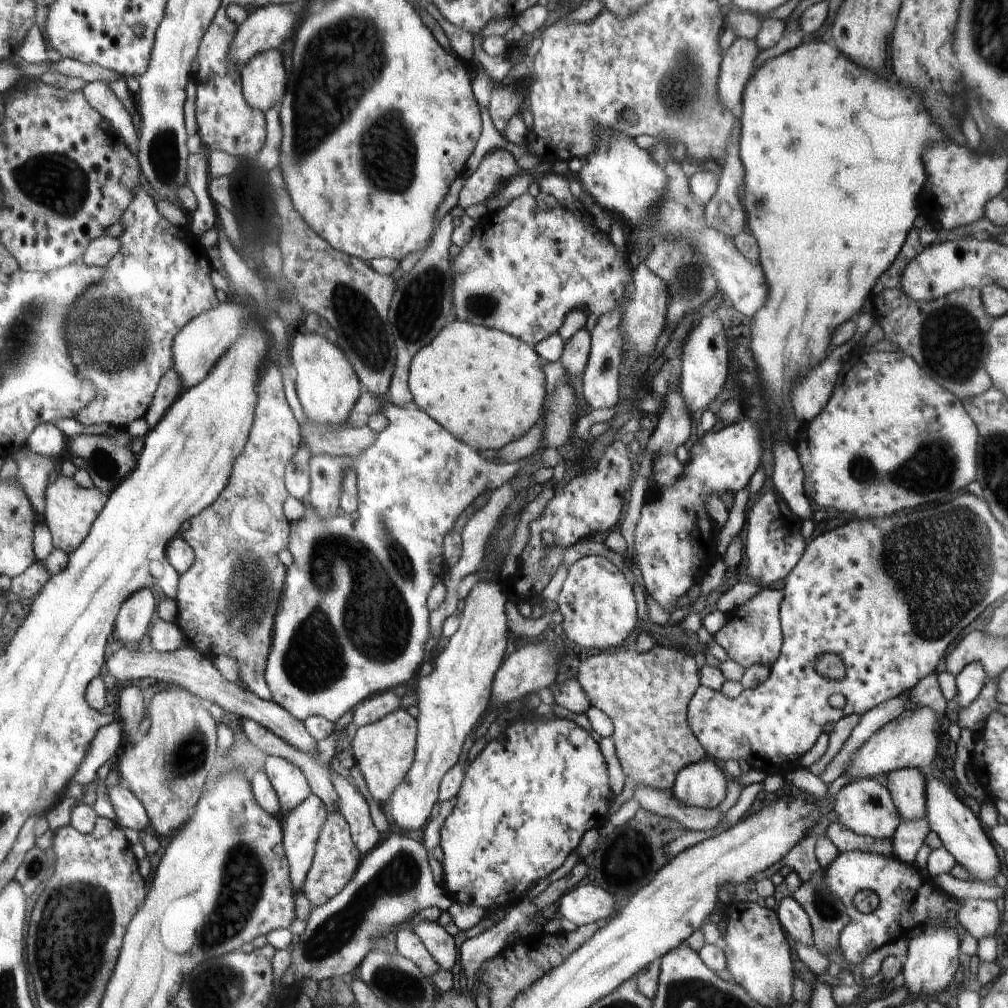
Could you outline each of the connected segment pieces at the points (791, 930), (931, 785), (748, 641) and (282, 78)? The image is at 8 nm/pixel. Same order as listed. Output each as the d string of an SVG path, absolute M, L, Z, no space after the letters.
M782 898L775 912L791 942L804 946L814 945L813 928L808 914L794 898Z
M929 769L923 771L928 780L926 820L930 831L940 836L943 846L954 860L966 868L966 872L970 874L970 881L994 885L1000 862L994 846L980 825L976 811L960 801L954 787L950 788L942 780L934 778Z
M762 589L760 594L750 598L746 604L727 614L727 621L723 628L713 634L715 641L726 650L731 661L747 669L750 666L772 666L780 656L782 648L782 631L779 619L779 608L784 598L784 590Z
M278 49L258 54L240 69L240 74L244 98L254 110L265 114L270 106L282 102L284 90L287 90L286 72Z

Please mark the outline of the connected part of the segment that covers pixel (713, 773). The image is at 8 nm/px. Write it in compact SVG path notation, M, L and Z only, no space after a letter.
M715 762L688 765L675 778L671 791L678 802L690 808L715 809L726 798L728 779Z

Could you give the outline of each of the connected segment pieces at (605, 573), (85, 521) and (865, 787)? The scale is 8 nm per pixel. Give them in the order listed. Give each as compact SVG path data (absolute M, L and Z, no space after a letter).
M585 556L568 567L556 604L563 616L561 623L566 636L586 649L604 650L606 646L622 644L638 620L632 586L616 565L602 556Z
M60 473L58 480L48 486L46 490L46 516L48 528L52 530L56 548L64 552L75 553L84 544L92 527L99 520L99 515L108 504L110 496L104 494L100 488L88 488L79 483L75 477L68 477Z
M876 778L855 780L844 786L834 797L836 799L834 799L834 811L838 822L848 826L856 834L891 840L895 830L903 822L903 816L891 798L891 791Z

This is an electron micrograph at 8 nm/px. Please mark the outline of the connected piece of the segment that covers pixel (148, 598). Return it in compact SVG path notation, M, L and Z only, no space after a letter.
M146 587L139 590L130 600L126 601L123 609L120 610L116 634L120 638L122 645L136 648L135 645L137 642L140 642L140 640L152 630L154 616L156 616L156 612L158 612L158 604L156 604L156 600L154 600L154 592L152 592L152 589L152 587Z

